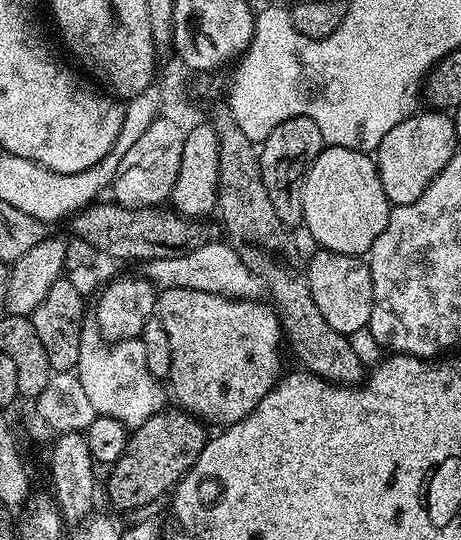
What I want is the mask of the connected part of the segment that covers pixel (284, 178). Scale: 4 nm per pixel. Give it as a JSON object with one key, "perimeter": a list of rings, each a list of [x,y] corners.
{"perimeter":[[[294,116],[264,139],[259,147],[260,171],[262,172],[262,184],[266,184],[266,192],[270,196],[270,204],[274,204],[274,212],[278,220],[285,222],[289,228],[296,228],[304,221],[302,212],[302,188],[304,187],[304,173],[308,171],[308,165],[314,161],[326,143],[322,132],[318,132],[318,124],[306,116]]]}

